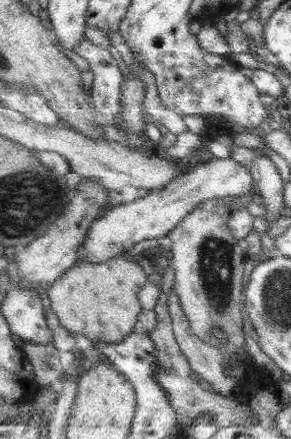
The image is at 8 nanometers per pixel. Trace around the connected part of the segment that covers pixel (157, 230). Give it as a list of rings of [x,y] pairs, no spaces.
[[[213,157],[209,161],[203,161],[202,164],[196,165],[192,172],[187,172],[182,176],[176,177],[174,182],[168,183],[159,191],[152,191],[146,197],[136,198],[130,203],[119,204],[109,208],[103,216],[97,218],[95,223],[91,224],[86,235],[86,240],[82,249],[84,256],[81,260],[90,261],[91,263],[105,263],[117,255],[127,252],[145,241],[145,239],[162,239],[168,237],[169,233],[175,229],[192,211],[197,207],[203,207],[215,198],[239,198],[253,192],[252,185],[255,183],[252,171],[246,165],[235,161],[232,157],[219,159]]]

